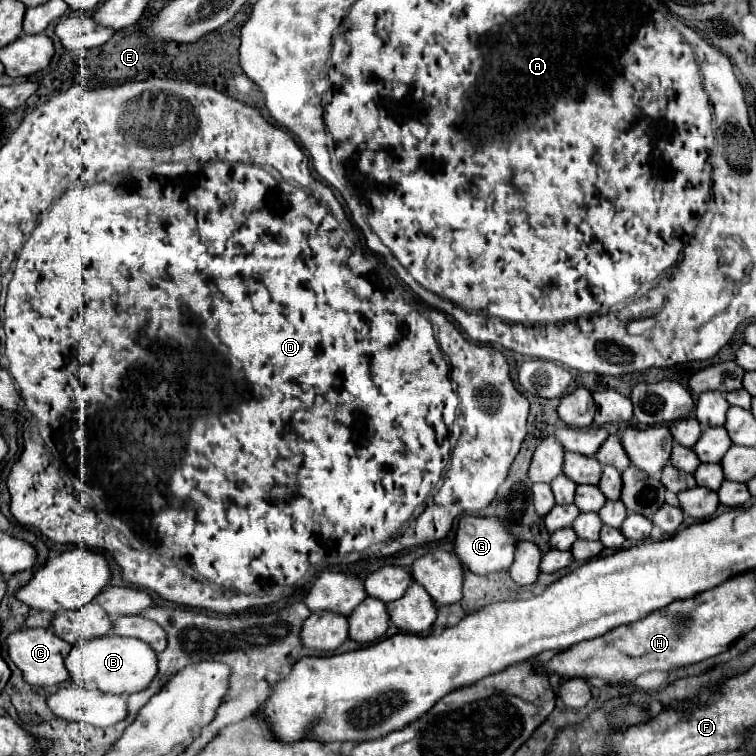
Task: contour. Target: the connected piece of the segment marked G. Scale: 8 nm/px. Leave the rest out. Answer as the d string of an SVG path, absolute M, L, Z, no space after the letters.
M462 516L458 522L458 530L456 530L456 556L460 558L460 562L472 570L474 574L492 574L492 572L502 572L508 570L514 562L514 554L516 554L516 540L512 538L512 534L508 534L508 528L504 526L504 522L500 522L500 518L492 518L492 516Z

